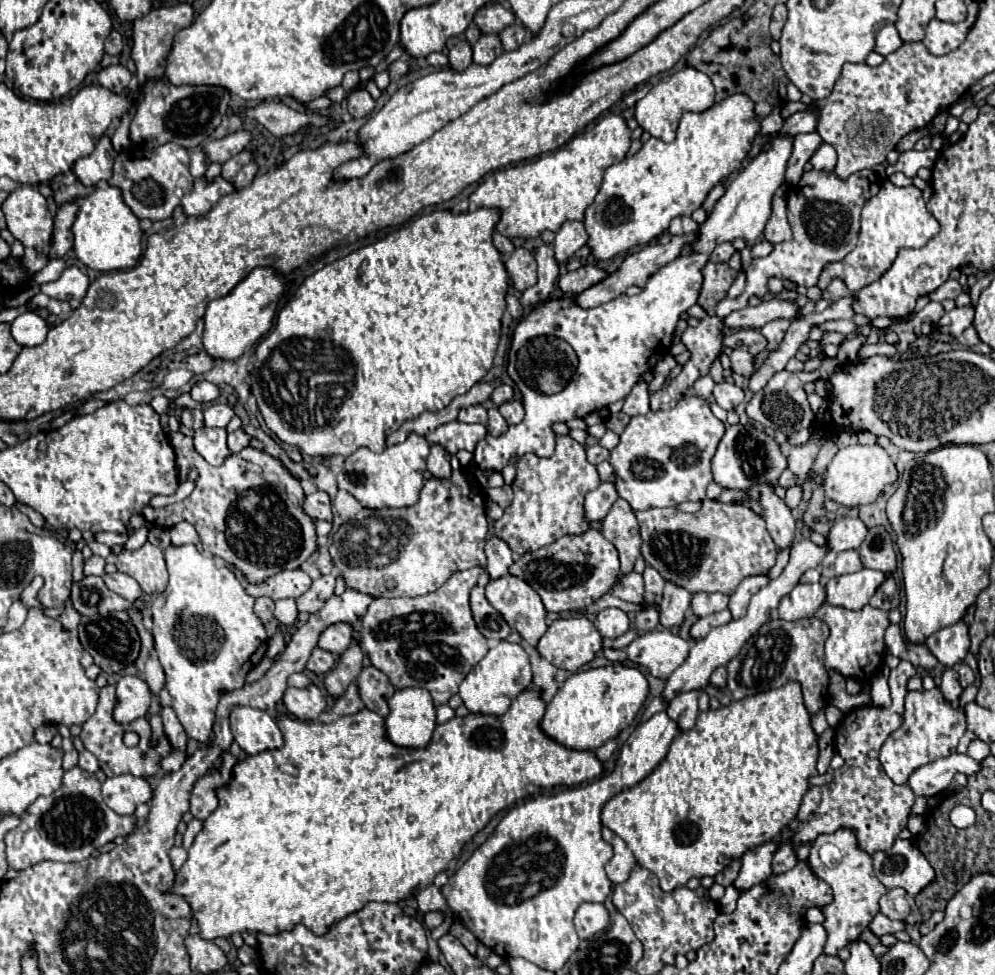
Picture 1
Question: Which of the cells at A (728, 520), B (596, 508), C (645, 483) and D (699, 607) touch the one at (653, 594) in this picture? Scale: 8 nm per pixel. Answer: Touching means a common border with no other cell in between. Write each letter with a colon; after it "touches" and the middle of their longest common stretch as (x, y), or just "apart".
A: touches (657, 571)
B: apart
C: apart
D: apart

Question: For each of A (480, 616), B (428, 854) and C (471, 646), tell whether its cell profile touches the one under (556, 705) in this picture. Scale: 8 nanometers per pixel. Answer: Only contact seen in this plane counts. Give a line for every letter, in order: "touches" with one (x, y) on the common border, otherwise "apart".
A: apart
B: touches (555, 739)
C: apart

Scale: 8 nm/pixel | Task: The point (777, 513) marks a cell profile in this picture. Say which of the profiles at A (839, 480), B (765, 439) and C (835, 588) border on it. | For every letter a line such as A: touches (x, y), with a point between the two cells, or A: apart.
A: apart
B: touches (765, 483)
C: apart

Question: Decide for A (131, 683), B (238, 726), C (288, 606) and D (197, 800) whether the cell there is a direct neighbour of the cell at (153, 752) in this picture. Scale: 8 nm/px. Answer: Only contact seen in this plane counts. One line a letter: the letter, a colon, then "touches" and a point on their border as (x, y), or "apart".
A: touches (115, 706)
B: apart
C: apart
D: apart

